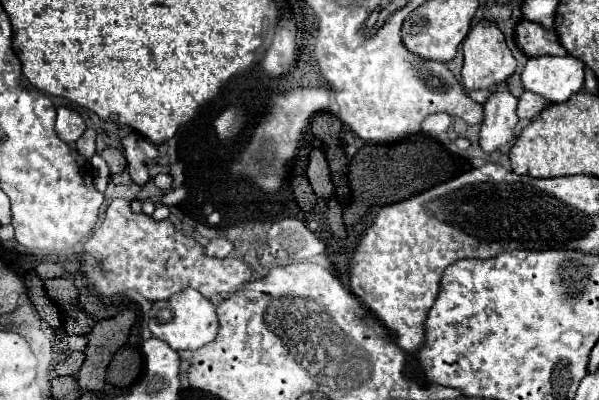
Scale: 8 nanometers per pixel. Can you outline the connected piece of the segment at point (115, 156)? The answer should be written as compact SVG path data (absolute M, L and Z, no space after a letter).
M105 148L103 152L99 152L99 156L107 162L111 174L121 174L125 170L125 166L127 166L123 152L117 150L117 148Z

